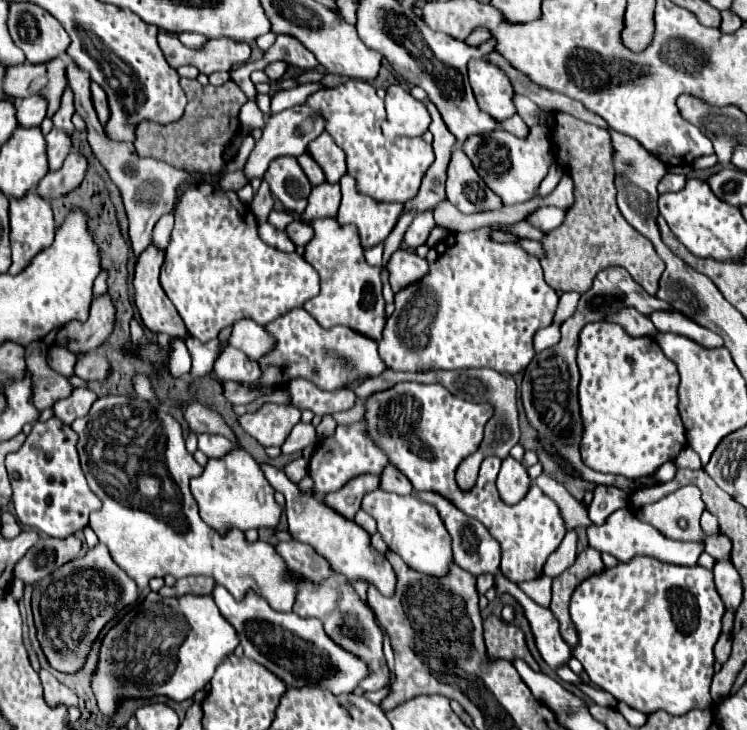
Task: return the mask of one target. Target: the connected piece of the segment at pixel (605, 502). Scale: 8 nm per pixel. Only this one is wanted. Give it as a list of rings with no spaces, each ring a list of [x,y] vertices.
[[[597,485],[588,506],[588,516],[594,525],[606,522],[608,514],[626,506],[627,494],[615,486]]]

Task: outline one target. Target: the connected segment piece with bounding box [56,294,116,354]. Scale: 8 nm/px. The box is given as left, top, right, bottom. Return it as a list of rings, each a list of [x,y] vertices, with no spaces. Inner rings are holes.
[[[102,294],[92,298],[90,316],[86,322],[70,320],[64,324],[64,330],[58,332],[58,344],[74,350],[76,354],[88,354],[108,340],[116,324],[116,308],[112,304],[110,294]]]

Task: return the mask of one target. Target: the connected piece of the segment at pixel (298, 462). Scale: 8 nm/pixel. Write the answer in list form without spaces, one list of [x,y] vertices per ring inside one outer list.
[[[300,456],[300,458],[292,460],[290,464],[286,464],[284,466],[284,472],[286,472],[286,476],[292,478],[292,482],[300,482],[308,474],[308,468],[306,466],[308,466],[308,460],[304,456]]]

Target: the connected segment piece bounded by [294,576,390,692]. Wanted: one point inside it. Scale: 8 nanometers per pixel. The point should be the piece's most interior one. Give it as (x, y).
(345, 618)

